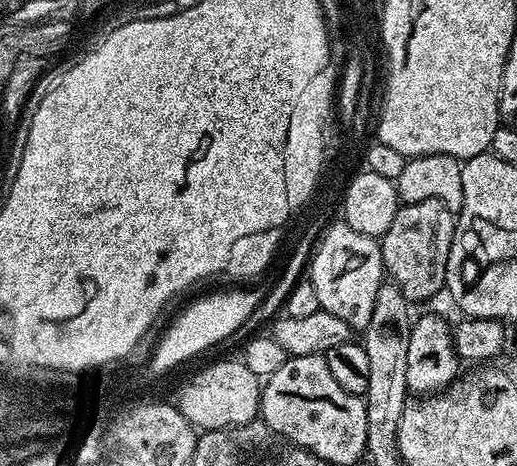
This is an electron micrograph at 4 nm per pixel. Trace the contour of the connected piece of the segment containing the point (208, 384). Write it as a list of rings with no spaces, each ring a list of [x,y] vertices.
[[[241,359],[235,361],[215,361],[204,369],[199,369],[179,389],[177,407],[181,415],[196,430],[232,429],[235,425],[244,425],[260,416],[259,399],[261,379],[245,367]]]

